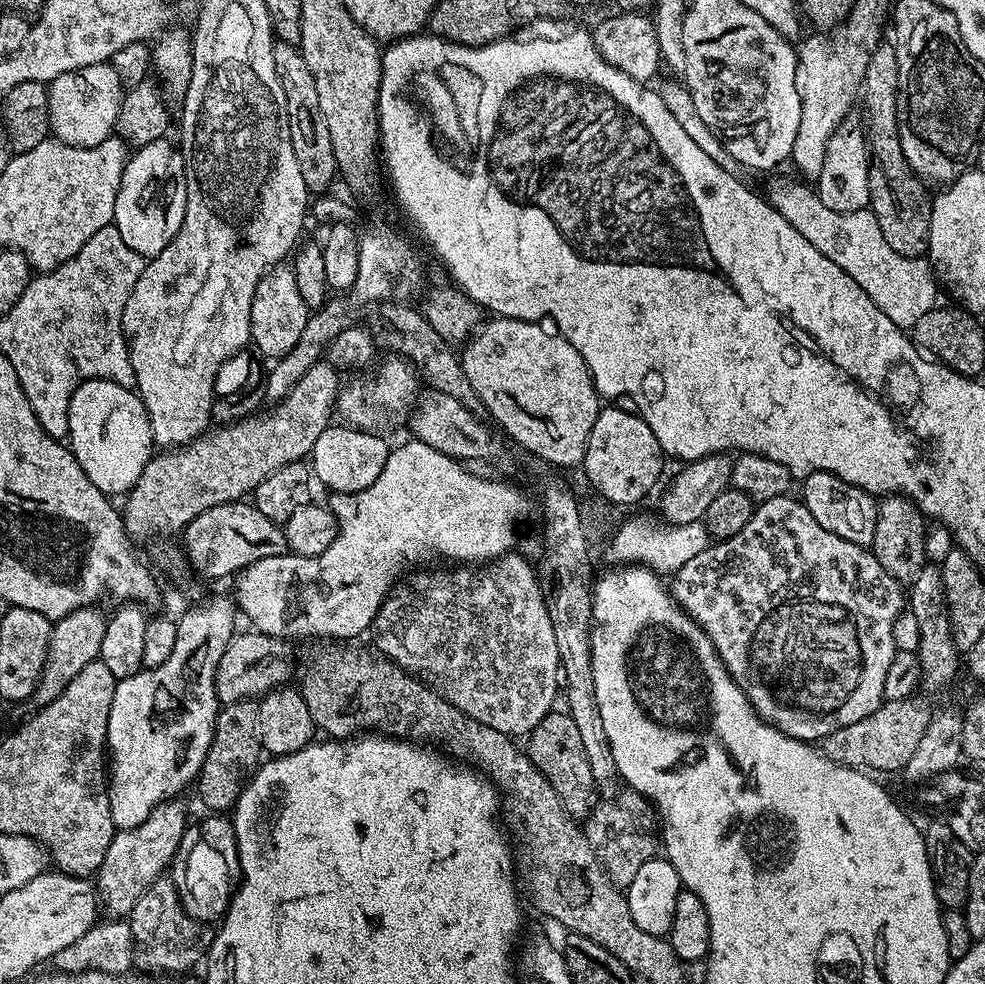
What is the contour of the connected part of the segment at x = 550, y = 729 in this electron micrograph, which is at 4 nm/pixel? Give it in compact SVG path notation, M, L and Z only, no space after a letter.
M553 710L546 718L542 718L542 722L538 722L538 726L534 726L532 733L526 737L526 755L528 761L544 775L546 782L554 786L554 794L558 794L562 806L573 820L580 822L591 814L598 796L596 783L594 776L590 774L590 762L582 747L578 725L567 711Z

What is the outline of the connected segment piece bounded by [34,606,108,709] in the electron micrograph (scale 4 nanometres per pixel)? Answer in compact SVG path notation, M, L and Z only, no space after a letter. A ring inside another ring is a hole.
M96 606L79 608L53 623L46 662L34 693L37 709L54 702L54 698L58 698L58 694L62 694L62 690L66 690L66 686L74 682L74 677L82 671L82 666L100 658L102 638L106 634L108 622L105 613L100 613L98 609Z

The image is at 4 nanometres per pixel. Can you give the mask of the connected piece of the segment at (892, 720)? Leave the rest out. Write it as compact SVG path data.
M916 699L885 700L878 710L874 710L874 714L862 718L862 722L842 726L825 736L819 741L820 751L835 764L844 764L847 768L871 770L873 773L899 773L906 762L910 762L910 754L914 754L918 741L922 739L922 734L926 734L926 726L934 715L933 709L928 709Z

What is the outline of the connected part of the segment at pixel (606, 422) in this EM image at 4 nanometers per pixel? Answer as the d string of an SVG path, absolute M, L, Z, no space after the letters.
M620 406L601 407L598 418L594 418L594 430L590 430L590 442L586 442L582 471L588 475L588 480L592 483L593 490L596 491L593 493L599 499L609 504L623 506L623 504L638 503L659 482L660 471L664 468L666 457L658 446L658 438L654 438L654 430L646 426L644 419L627 407L624 407L625 409L616 407Z

